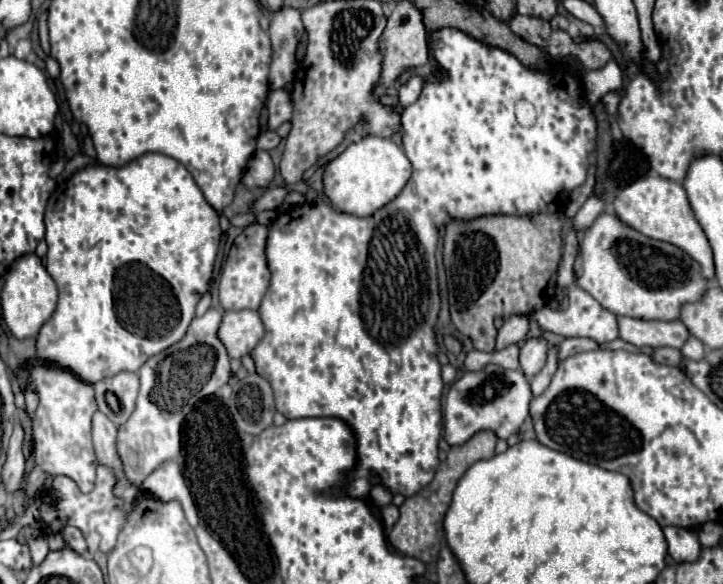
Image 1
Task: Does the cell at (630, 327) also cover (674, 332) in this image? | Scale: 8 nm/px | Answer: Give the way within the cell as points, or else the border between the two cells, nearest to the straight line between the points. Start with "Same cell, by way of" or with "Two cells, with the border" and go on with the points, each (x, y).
Same cell, by way of (666, 331)

